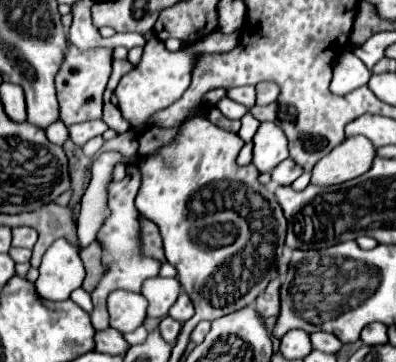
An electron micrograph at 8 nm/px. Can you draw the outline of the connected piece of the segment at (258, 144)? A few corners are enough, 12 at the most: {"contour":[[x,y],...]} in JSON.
{"contour":[[261,122],[253,136],[253,164],[271,172],[289,150],[283,130]]}

